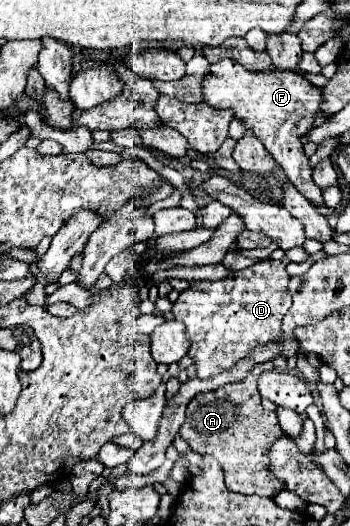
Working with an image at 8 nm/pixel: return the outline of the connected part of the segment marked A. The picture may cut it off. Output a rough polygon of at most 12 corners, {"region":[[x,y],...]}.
{"region":[[246,382],[198,394],[180,436],[218,458],[226,486],[274,498],[270,446],[284,436]]}

